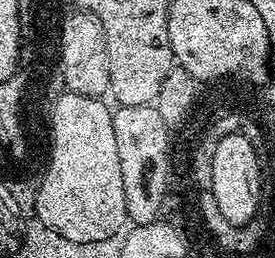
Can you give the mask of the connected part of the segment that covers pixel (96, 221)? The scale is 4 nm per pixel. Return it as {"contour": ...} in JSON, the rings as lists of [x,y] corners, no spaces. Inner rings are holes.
{"contour":[[[68,96],[51,109],[51,144],[50,158],[44,179],[36,194],[40,199],[40,215],[56,227],[56,231],[64,231],[70,239],[100,239],[119,227],[124,217],[124,195],[121,190],[121,168],[118,161],[118,141],[114,141],[113,108],[104,104],[103,98],[91,96],[79,99]]]}

